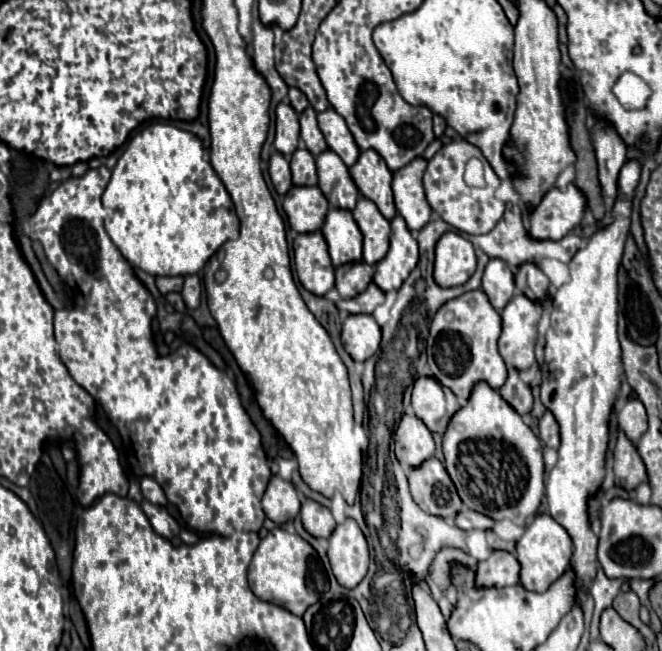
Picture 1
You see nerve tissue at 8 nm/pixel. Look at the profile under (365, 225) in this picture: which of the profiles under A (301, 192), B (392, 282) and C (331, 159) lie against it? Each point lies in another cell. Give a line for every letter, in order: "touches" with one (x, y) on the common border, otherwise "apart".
A: apart
B: touches (388, 245)
C: touches (356, 202)

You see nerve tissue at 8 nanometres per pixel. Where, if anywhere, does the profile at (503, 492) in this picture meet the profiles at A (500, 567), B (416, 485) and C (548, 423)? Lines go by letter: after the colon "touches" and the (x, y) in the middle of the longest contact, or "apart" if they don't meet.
A: apart
B: touches (454, 484)
C: touches (539, 438)

